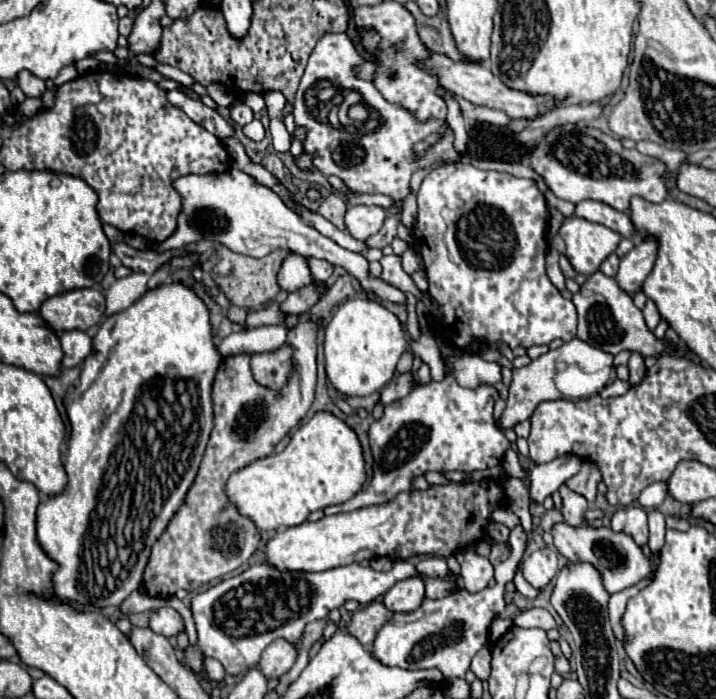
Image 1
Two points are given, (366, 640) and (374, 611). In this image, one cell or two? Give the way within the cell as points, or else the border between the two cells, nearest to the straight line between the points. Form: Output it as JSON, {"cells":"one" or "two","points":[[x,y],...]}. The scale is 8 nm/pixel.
{"cells":"one","points":[[376,622]]}

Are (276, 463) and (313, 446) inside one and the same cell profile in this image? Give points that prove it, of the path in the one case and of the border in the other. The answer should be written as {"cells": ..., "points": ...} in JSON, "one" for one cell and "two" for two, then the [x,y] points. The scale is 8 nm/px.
{"cells":"one","points":[[294,454]]}

